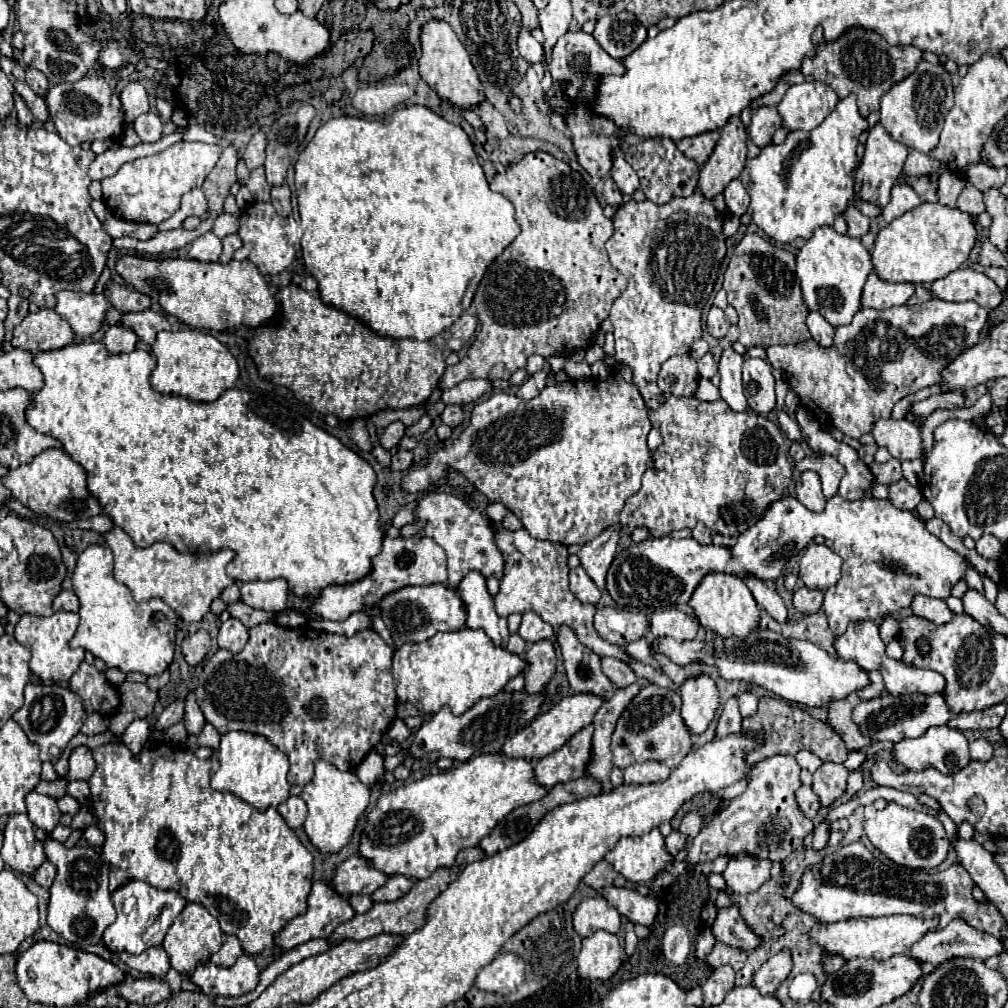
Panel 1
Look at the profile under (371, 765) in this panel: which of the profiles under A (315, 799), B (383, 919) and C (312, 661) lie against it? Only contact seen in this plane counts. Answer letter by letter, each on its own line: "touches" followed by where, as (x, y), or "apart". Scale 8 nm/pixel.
A: touches (361, 781)
B: apart
C: touches (363, 759)

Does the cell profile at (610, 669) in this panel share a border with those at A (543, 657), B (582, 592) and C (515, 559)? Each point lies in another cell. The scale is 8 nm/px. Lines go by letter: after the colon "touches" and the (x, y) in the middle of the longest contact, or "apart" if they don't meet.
A: apart
B: apart
C: touches (615, 657)

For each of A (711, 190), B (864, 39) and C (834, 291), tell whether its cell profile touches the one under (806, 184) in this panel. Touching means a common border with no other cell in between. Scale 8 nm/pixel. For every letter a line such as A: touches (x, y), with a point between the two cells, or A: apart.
A: touches (743, 169)
B: touches (856, 103)
C: touches (816, 228)

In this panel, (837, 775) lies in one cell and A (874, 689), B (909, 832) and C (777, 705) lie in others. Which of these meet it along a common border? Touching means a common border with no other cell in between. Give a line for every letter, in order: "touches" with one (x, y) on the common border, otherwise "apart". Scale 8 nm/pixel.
A: apart
B: apart
C: touches (831, 761)

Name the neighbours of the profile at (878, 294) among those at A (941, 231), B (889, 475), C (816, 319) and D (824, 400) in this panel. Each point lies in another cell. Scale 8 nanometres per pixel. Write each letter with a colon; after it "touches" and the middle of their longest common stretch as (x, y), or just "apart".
A: touches (892, 281)
B: apart
C: apart
D: touches (883, 309)

